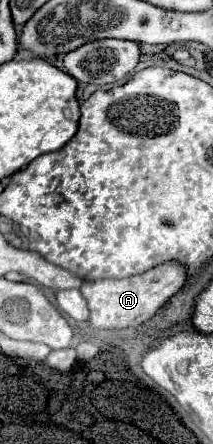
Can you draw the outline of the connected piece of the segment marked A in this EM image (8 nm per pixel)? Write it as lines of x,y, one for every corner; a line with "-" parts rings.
177,261
161,263
145,273
127,277
127,279
99,279
91,283
83,283
81,293
87,299
89,305
89,323
93,329
125,329
125,327
137,327
151,317
157,315
157,311
165,305
169,297
173,297
183,283
187,281
187,271

